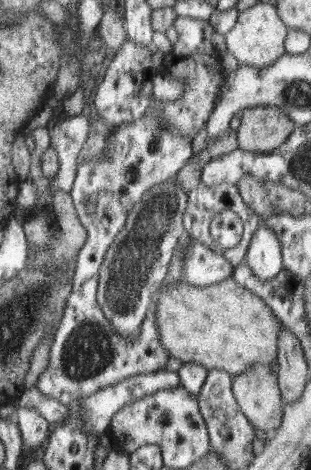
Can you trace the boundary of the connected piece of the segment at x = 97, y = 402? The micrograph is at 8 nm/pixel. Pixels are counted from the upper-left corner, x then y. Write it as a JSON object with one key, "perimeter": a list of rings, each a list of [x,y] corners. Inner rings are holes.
{"perimeter":[[[174,366],[149,374],[134,375],[121,381],[116,386],[108,386],[90,394],[90,397],[82,397],[79,403],[83,406],[83,410],[85,410],[83,414],[83,416],[85,416],[85,422],[82,421],[78,423],[81,423],[81,426],[84,426],[84,429],[87,430],[89,434],[97,434],[97,436],[100,437],[102,434],[105,434],[105,431],[109,428],[112,415],[126,403],[134,402],[143,396],[156,392],[156,390],[181,388],[178,376],[179,374]]]}

